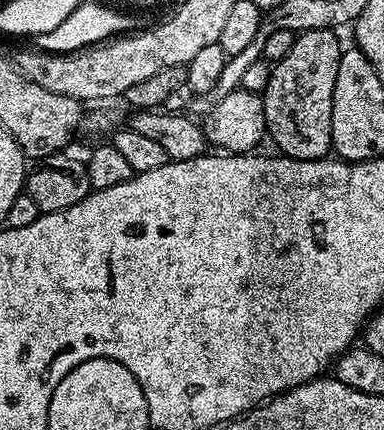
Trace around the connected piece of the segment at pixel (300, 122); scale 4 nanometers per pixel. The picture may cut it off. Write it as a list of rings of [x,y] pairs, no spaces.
[[[332,29],[306,30],[286,51],[280,61],[272,65],[272,74],[263,91],[266,111],[267,136],[277,145],[279,152],[296,161],[323,161],[333,152],[332,147],[332,104],[334,103],[334,79],[338,79],[338,63],[342,44]]]

